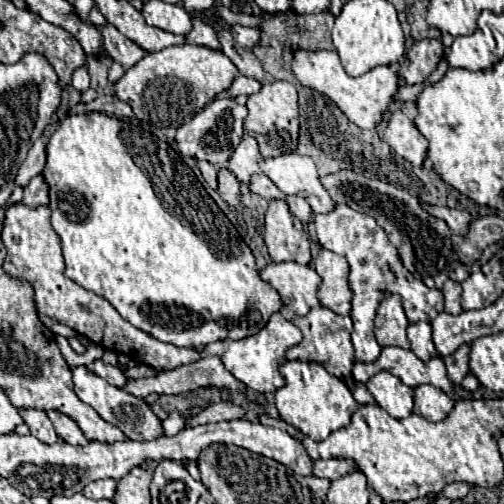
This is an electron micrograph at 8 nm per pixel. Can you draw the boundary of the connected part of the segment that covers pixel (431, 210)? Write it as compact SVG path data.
M420 202L420 204L428 214L444 220L454 234L458 234L458 236L466 236L468 234L468 226L472 222L472 214L470 212L446 208L446 206L432 206L432 204L426 204L426 202Z

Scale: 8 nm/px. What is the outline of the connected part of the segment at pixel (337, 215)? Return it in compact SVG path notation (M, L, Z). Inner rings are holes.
M336 204L334 210L326 214L314 214L314 226L322 248L342 254L350 264L350 292L352 292L352 310L350 318L354 322L352 344L356 350L356 360L374 362L380 354L380 348L374 338L374 318L378 312L378 304L398 294L402 298L404 312L410 324L416 322L432 322L440 312L444 312L444 294L438 288L428 288L422 280L414 278L412 272L402 264L398 250L388 240L386 232L378 226L378 222L362 212L352 210L346 204Z

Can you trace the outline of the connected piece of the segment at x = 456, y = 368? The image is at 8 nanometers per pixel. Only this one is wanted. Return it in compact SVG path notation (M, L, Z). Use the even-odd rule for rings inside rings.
M462 344L462 348L458 348L454 354L442 358L446 364L446 370L448 370L450 382L460 384L464 380L464 376L468 374L468 354L470 354L468 344Z

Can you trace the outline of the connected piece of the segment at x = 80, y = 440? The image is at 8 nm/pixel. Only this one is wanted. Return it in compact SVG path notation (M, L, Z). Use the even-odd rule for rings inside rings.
M48 412L48 418L52 420L52 426L54 426L56 434L64 442L68 442L68 444L88 444L86 436L78 428L78 424L74 420L70 420L66 414L62 414L62 412Z

